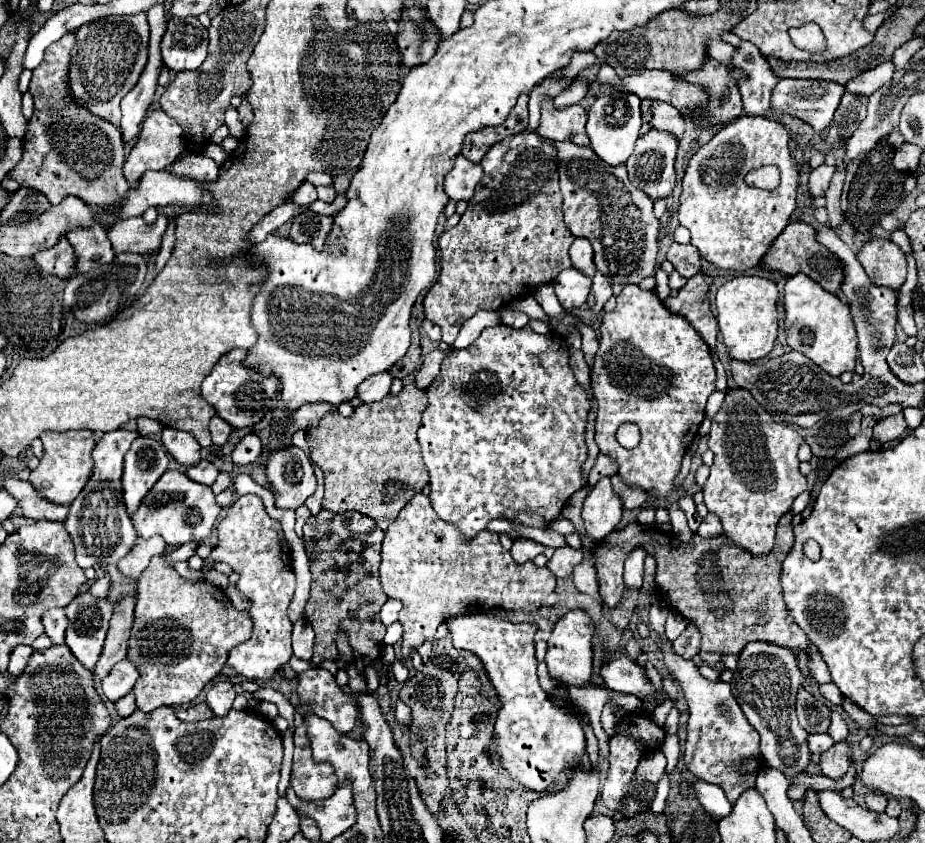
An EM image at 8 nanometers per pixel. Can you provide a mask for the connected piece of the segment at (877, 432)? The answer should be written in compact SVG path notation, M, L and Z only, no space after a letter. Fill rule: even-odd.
M903 413L899 415L889 415L889 417L883 417L875 423L873 427L873 437L871 441L877 441L877 443L889 443L889 441L895 441L899 439L901 435L905 435L907 431L907 423L903 419Z

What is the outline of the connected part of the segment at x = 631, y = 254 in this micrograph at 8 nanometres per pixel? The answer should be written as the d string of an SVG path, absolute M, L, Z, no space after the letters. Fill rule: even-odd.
M571 141L555 143L555 147L559 155L565 223L575 237L591 241L595 267L613 285L613 295L619 295L629 283L639 283L643 277L655 275L659 219L653 215L653 201L629 181L625 165L611 167L591 147L579 147Z

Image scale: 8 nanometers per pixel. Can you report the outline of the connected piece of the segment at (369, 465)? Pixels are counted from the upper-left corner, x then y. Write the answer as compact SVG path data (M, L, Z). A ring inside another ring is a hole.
M407 383L399 395L387 395L381 401L359 405L351 417L341 417L337 411L325 415L321 423L307 431L309 457L319 465L325 477L325 497L321 505L329 511L359 511L373 521L379 523L383 531L387 531L389 523L393 523L401 511L409 503L409 499L429 483L429 471L421 459L421 447L417 441L417 429L421 427L421 415L427 409L427 393L417 389L415 383Z

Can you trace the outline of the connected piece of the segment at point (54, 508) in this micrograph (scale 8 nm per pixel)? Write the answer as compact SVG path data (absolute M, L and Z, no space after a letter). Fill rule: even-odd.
M7 475L3 477L3 489L7 489L15 499L17 505L23 509L23 515L27 519L33 521L41 521L41 519L49 519L49 521L63 521L67 517L69 507L63 505L53 505L49 501L45 501L33 487L29 481L21 481L15 475Z

